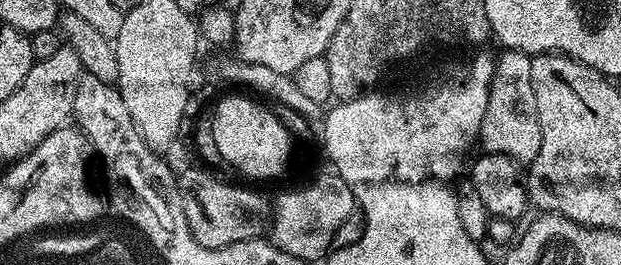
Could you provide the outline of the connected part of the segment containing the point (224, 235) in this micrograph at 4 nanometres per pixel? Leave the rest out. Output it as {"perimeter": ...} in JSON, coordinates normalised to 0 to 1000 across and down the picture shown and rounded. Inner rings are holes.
{"perimeter":[[[332,634],[301,638],[287,657],[288,732],[298,781],[298,826],[304,842],[304,872],[324,917],[324,932],[354,940],[364,925],[374,925],[383,909],[407,909],[422,898],[432,875],[440,815],[440,774],[428,758],[411,713],[390,713],[385,698],[370,698],[353,668],[345,668]]]}

